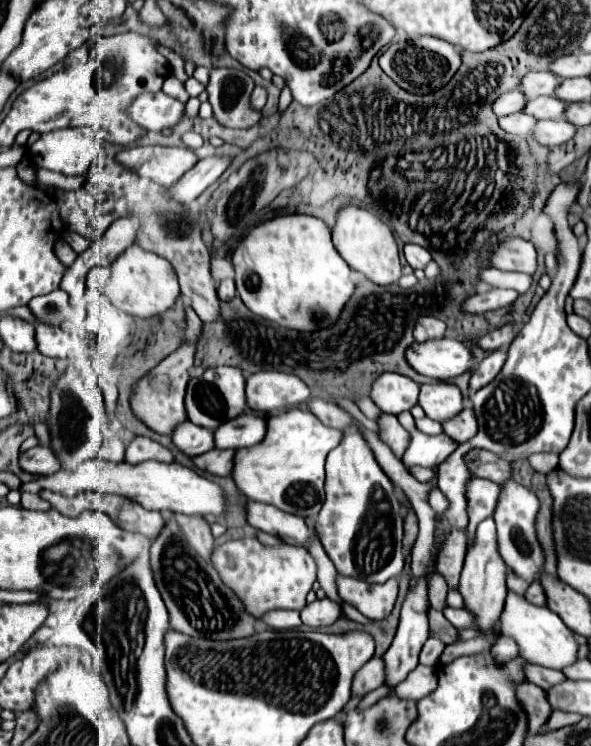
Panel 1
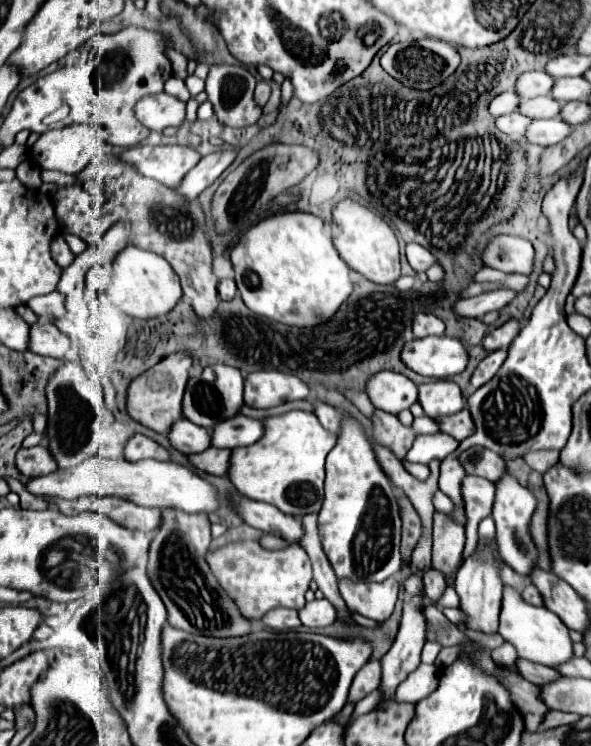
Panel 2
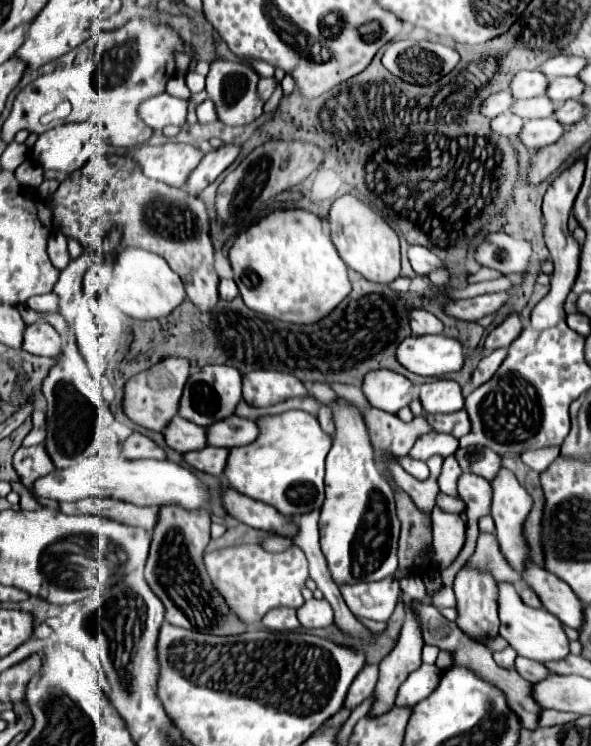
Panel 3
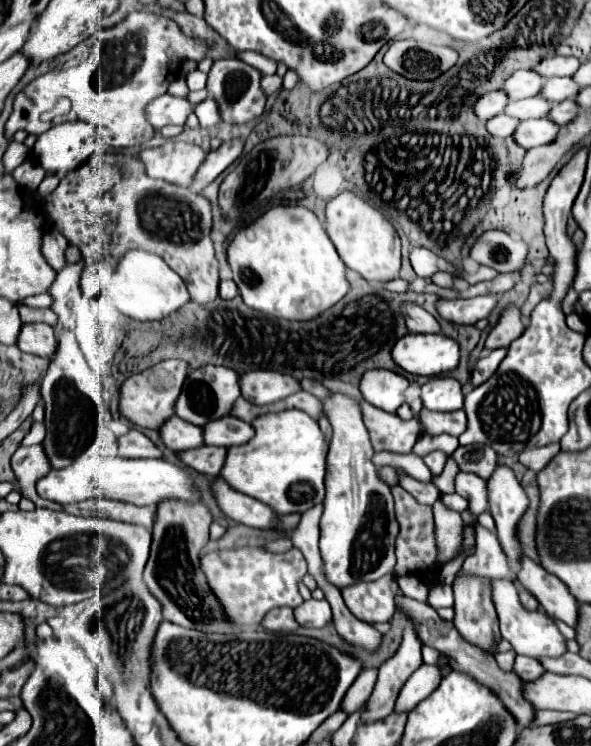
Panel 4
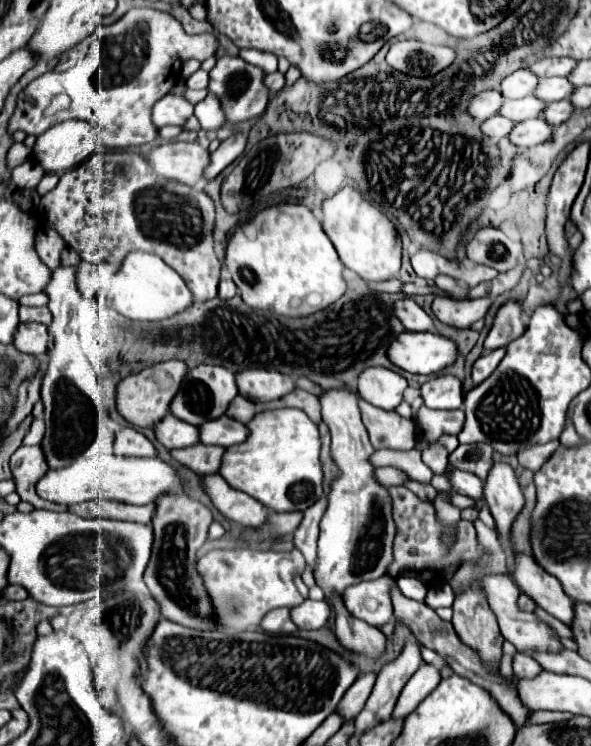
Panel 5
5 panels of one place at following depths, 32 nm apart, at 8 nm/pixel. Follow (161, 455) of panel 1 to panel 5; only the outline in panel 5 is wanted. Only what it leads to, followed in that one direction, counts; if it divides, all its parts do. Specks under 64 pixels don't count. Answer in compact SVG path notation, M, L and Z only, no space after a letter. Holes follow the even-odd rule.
M124 426L122 430L116 432L114 454L116 456L156 456L156 450L144 434L136 432L130 426Z

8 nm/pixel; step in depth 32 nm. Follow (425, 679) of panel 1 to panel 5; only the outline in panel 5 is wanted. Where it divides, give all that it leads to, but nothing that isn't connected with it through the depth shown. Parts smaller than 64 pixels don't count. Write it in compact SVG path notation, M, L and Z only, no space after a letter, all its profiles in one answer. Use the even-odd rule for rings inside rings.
M422 664L402 690L402 696L398 698L392 716L406 718L438 686L438 682L440 682L440 672L430 664Z

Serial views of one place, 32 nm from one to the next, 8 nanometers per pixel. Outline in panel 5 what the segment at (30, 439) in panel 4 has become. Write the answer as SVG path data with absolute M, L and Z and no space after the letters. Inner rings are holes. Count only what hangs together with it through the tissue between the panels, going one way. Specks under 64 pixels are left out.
M34 418L30 430L23 439L24 445L39 445L45 434L45 423L42 418Z

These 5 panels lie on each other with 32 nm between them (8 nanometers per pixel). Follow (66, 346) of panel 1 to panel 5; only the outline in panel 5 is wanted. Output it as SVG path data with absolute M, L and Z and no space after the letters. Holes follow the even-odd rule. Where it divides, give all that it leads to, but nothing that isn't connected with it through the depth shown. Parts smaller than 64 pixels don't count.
M20 322L16 326L16 336L12 340L14 348L22 354L32 354L32 356L46 356L50 348L50 334L44 324L38 322Z

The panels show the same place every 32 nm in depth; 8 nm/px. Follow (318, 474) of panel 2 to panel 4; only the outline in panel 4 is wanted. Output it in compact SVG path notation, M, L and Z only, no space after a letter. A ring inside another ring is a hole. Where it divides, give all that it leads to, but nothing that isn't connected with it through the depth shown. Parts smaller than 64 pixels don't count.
M282 410L282 412L268 412L252 420L252 428L256 428L256 436L242 446L228 448L228 456L224 460L224 468L220 470L222 478L236 488L238 492L244 492L266 506L270 506L278 514L292 514L292 512L306 512L308 508L320 504L324 500L324 454L326 454L326 442L318 428L318 422L312 420L302 410Z

